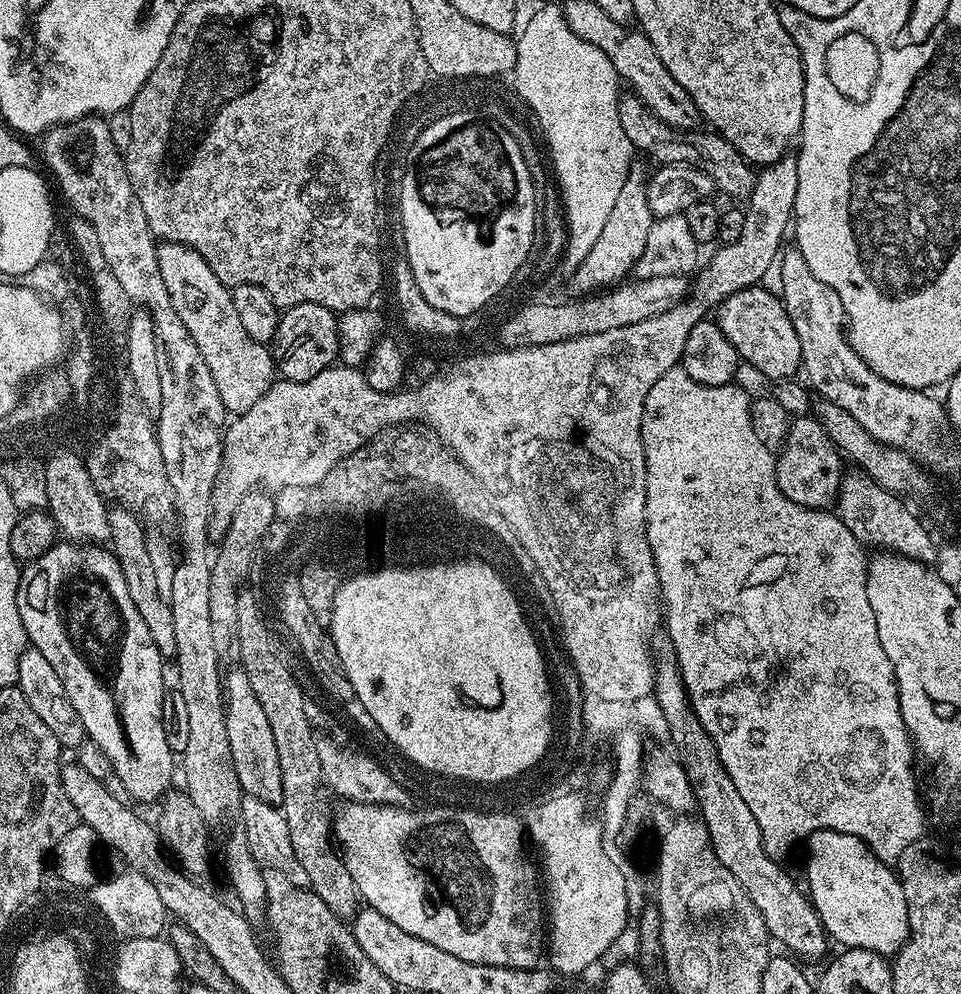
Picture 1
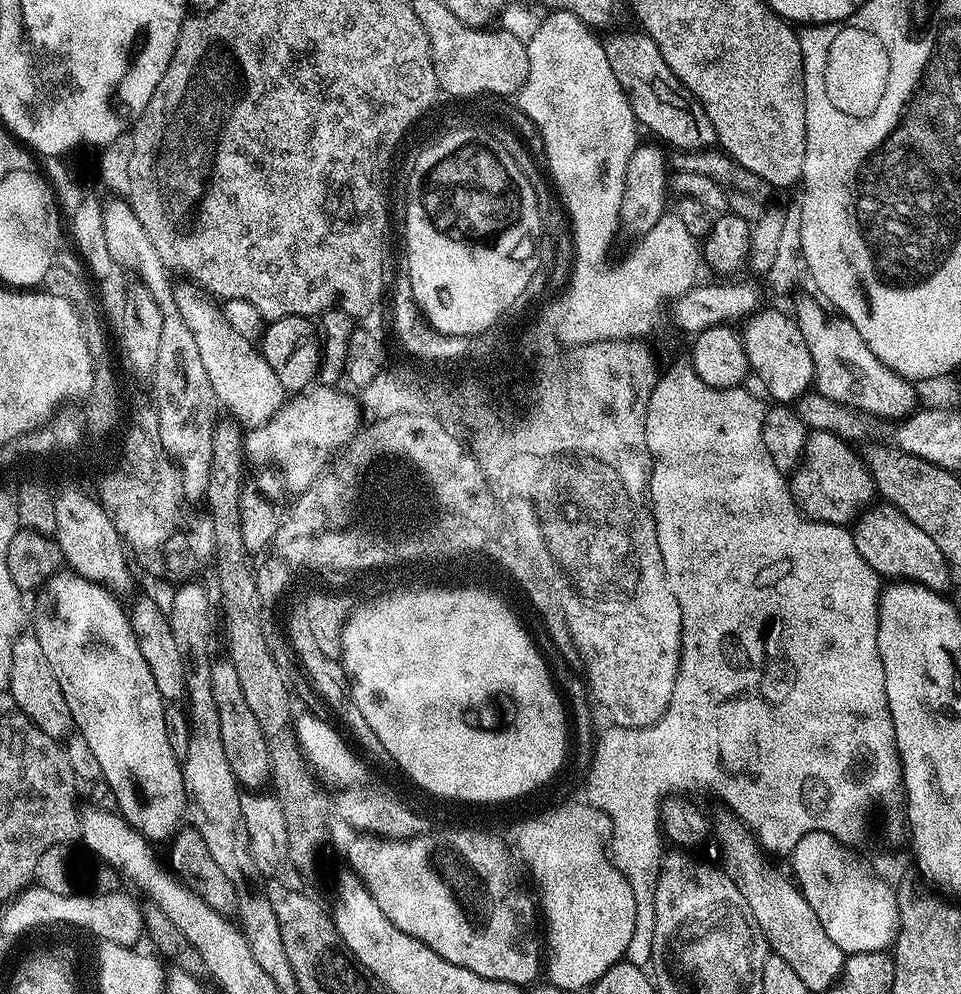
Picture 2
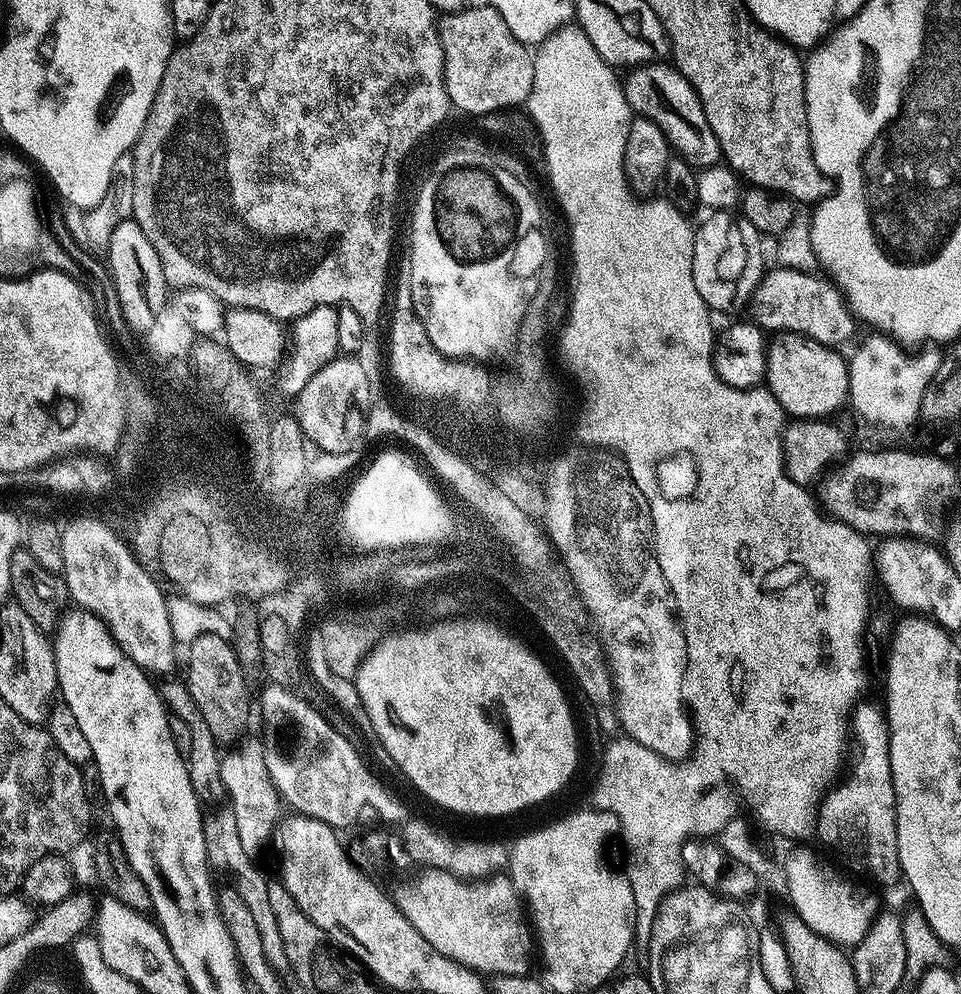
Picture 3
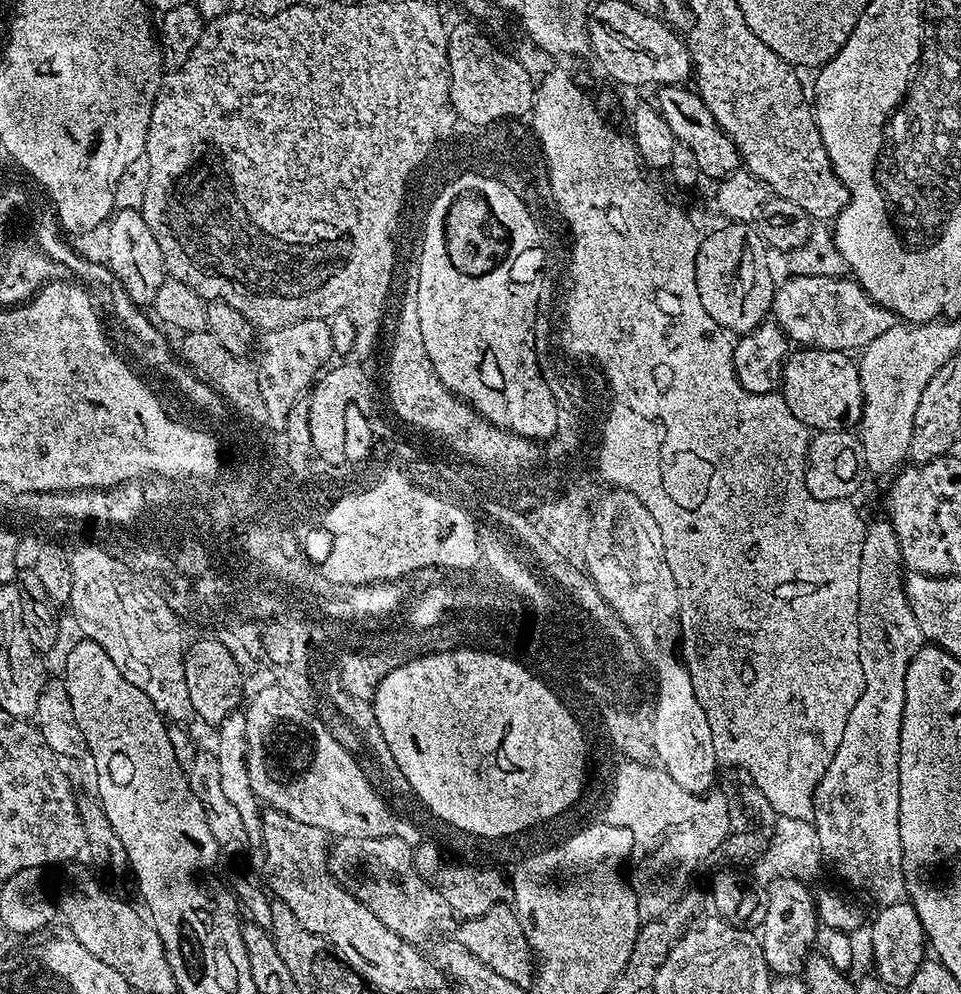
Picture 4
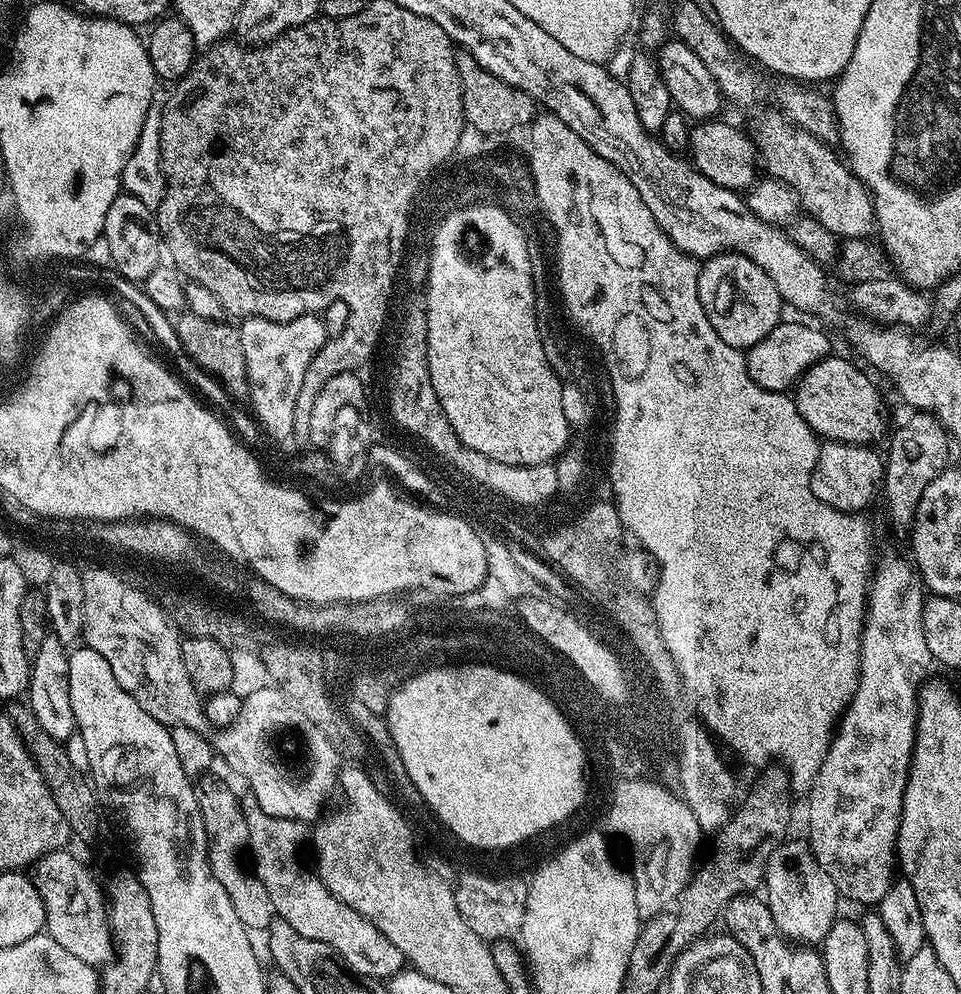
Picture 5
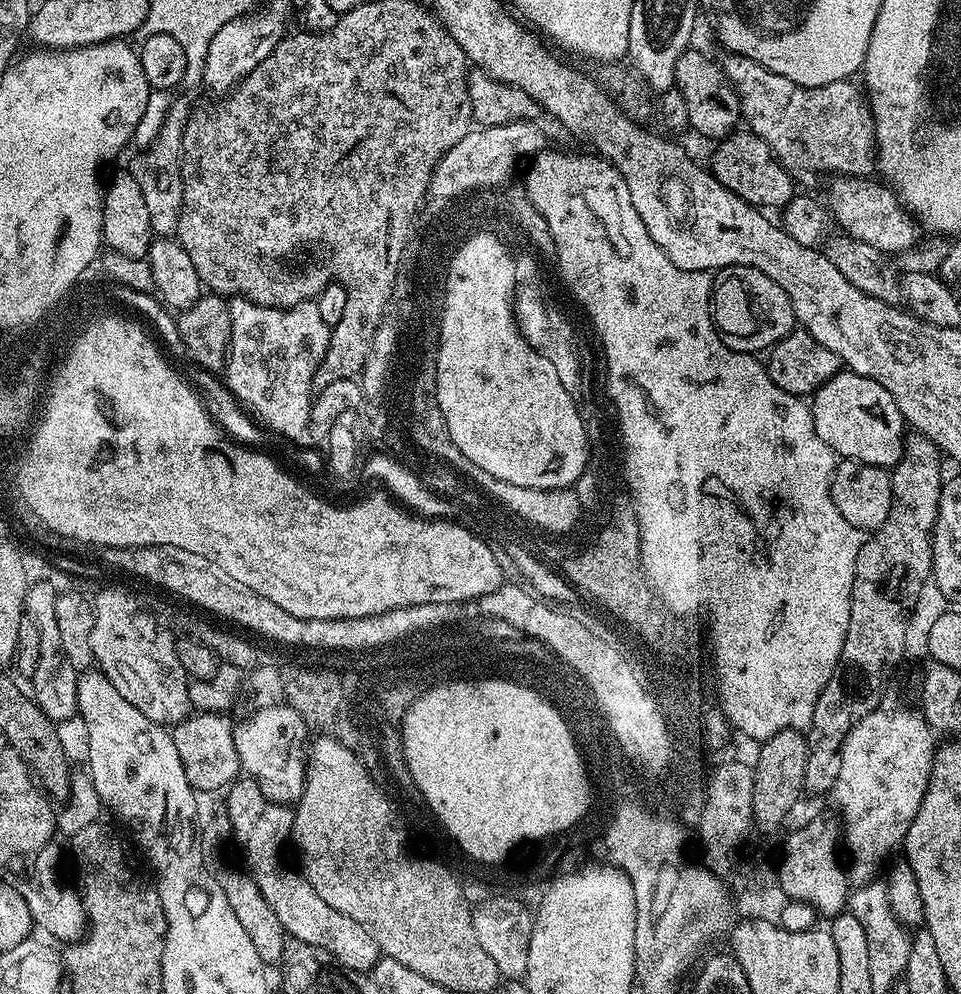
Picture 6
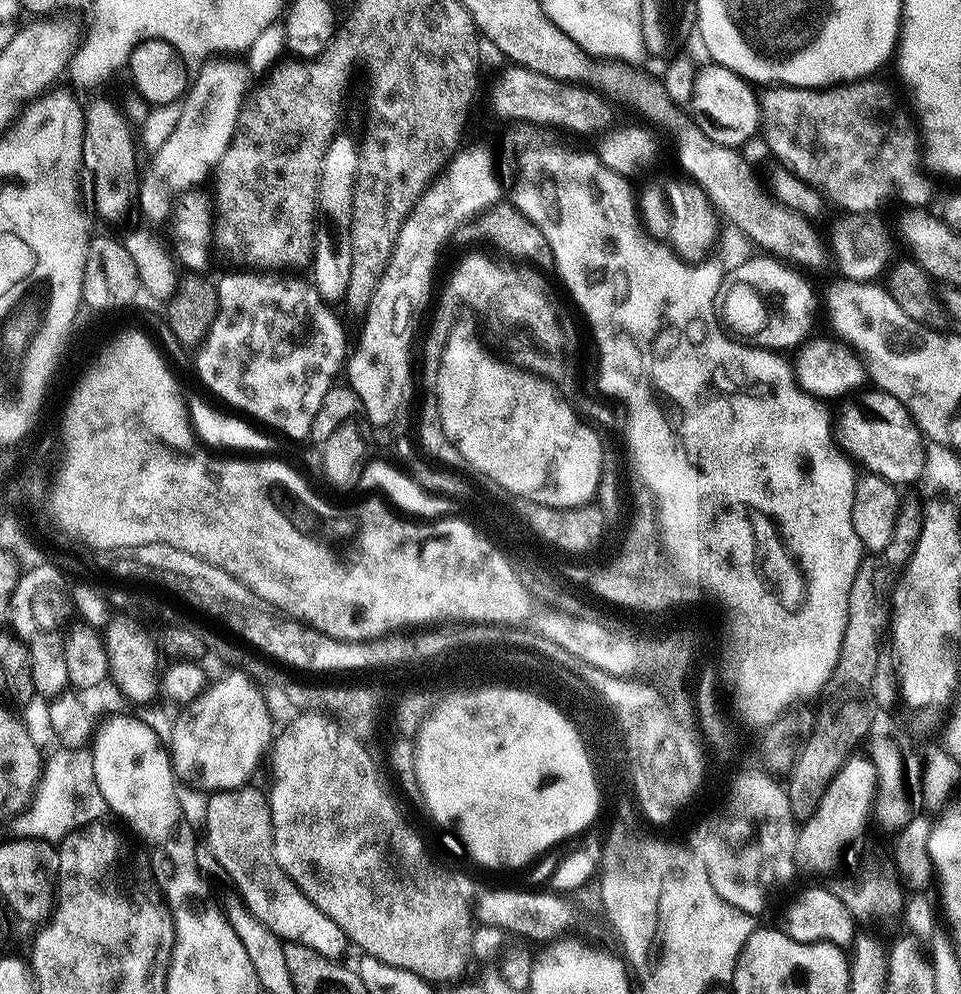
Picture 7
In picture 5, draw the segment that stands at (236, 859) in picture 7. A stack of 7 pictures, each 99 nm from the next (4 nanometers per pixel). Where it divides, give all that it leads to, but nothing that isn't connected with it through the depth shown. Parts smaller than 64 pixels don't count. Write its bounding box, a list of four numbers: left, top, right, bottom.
[242,794,406,978]

